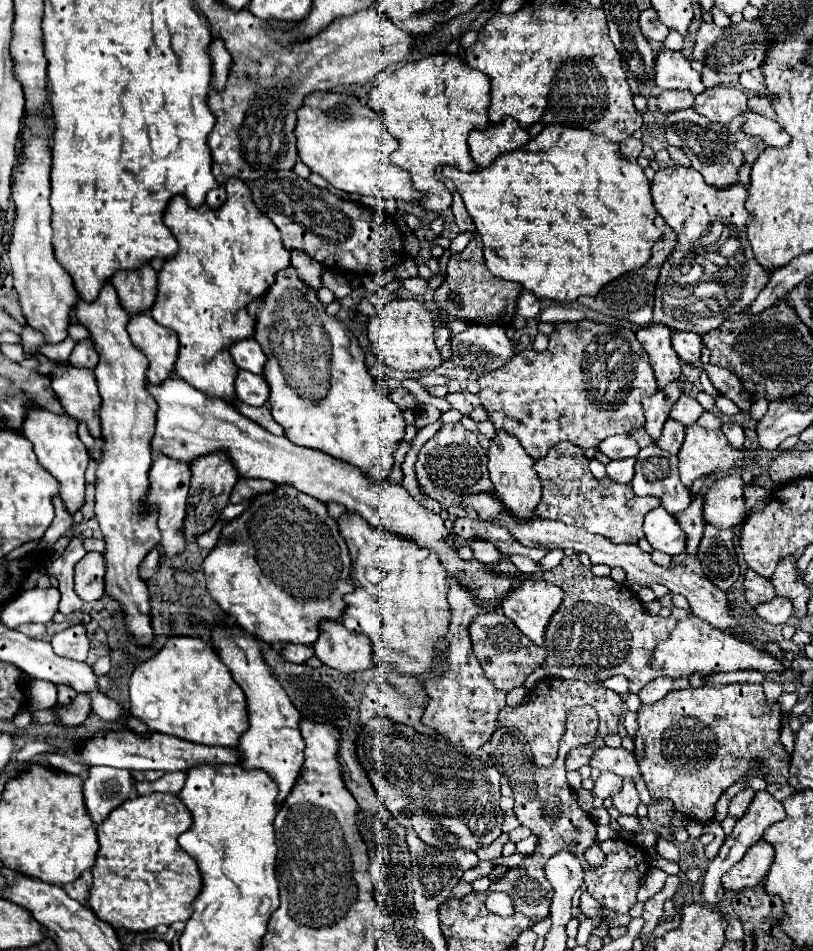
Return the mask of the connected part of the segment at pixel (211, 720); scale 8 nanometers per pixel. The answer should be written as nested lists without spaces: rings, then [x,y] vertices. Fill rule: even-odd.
[[[169,638],[163,650],[135,668],[129,688],[131,714],[159,734],[177,736],[195,744],[233,748],[249,728],[243,690],[231,680],[229,668],[219,660],[215,650],[199,638]]]

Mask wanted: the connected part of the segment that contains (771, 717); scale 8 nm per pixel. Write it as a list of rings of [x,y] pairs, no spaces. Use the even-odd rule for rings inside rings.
[[[761,684],[673,690],[659,702],[641,706],[633,752],[651,798],[671,800],[685,818],[705,824],[713,820],[719,796],[757,762],[759,774],[767,784],[785,784],[791,754],[787,754],[779,740],[781,720],[781,706],[763,694]]]

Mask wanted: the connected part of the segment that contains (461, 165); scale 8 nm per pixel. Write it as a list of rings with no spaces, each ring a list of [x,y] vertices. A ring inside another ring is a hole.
[[[435,54],[427,56],[415,64],[405,64],[399,70],[395,70],[389,78],[375,82],[371,94],[369,94],[369,106],[377,110],[383,116],[383,124],[389,130],[393,138],[397,138],[399,148],[389,156],[395,166],[401,166],[407,170],[413,178],[413,186],[423,192],[423,198],[419,200],[419,206],[423,210],[441,214],[447,208],[451,208],[451,192],[447,186],[435,176],[435,170],[443,164],[455,166],[461,172],[475,172],[477,166],[469,154],[469,132],[473,130],[485,130],[489,124],[487,106],[489,106],[489,78],[483,72],[477,72],[475,68],[469,68],[459,56],[447,56],[447,54]]]

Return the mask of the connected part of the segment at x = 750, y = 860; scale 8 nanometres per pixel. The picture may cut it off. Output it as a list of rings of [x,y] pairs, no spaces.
[[[759,840],[721,878],[721,886],[725,890],[733,890],[733,892],[749,888],[749,886],[757,886],[763,880],[763,876],[767,874],[771,862],[773,862],[773,848],[765,840]]]

